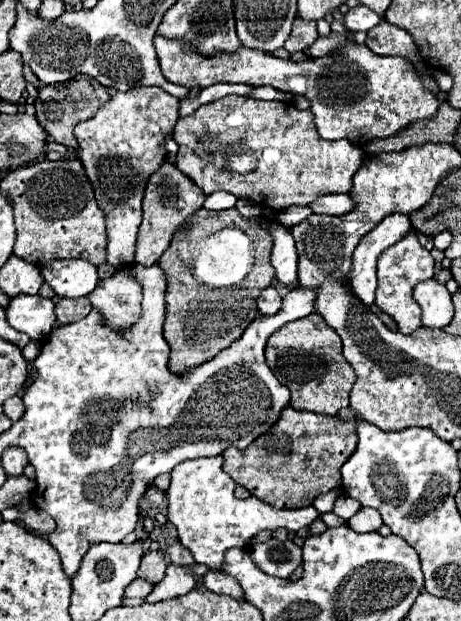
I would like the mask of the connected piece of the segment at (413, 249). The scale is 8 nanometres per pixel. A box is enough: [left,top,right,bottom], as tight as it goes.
[375,230,435,334]

